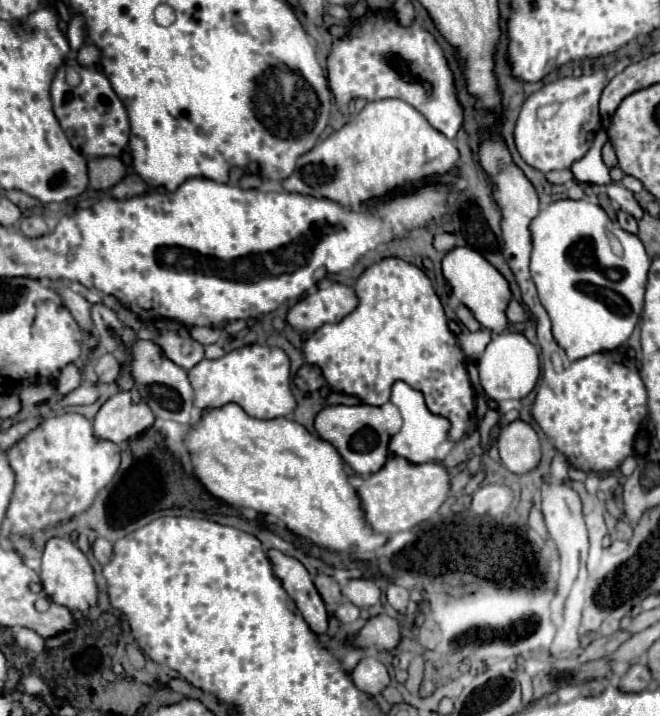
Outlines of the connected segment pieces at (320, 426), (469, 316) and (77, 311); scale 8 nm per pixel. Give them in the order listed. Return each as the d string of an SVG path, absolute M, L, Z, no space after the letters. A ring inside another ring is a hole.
M389 402L383 406L369 406L369 404L357 404L357 406L327 406L323 408L315 418L315 430L321 440L333 444L341 458L359 474L369 476L383 468L387 462L387 446L393 432L401 428L401 416L397 408Z
M457 304L457 310L455 310L455 314L457 314L457 318L465 324L465 328L469 328L471 332L475 332L475 330L479 330L481 328L481 324L475 320L475 316L473 316L473 312L465 306L465 304Z
M59 288L59 296L63 300L63 304L67 306L67 310L73 314L75 322L81 326L81 330L91 330L91 304L77 292L73 292L71 288Z

